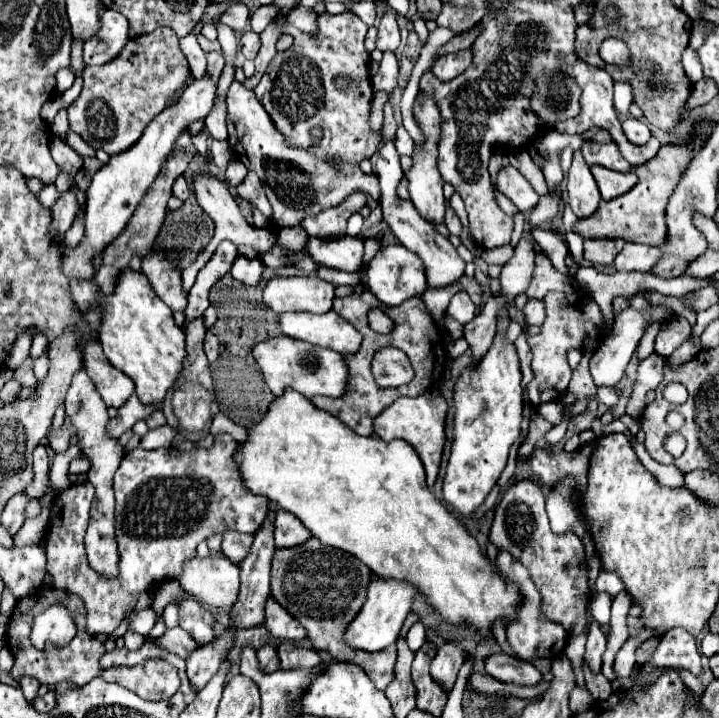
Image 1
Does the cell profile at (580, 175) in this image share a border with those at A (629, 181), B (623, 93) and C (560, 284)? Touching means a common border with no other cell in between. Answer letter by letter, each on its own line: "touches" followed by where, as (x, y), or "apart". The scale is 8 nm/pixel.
A: touches (596, 182)
B: apart
C: apart

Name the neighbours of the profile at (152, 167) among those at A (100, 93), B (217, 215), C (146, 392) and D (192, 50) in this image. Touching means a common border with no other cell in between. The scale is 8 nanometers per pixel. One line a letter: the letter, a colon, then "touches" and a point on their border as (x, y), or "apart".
A: touches (141, 135)
B: apart
C: touches (81, 280)
D: touches (206, 68)

